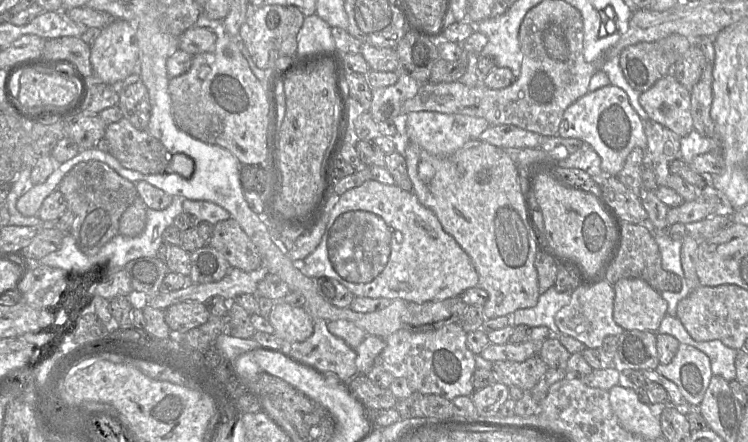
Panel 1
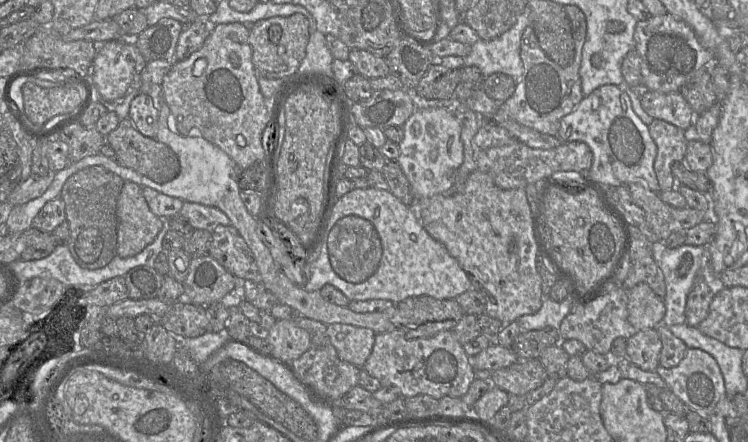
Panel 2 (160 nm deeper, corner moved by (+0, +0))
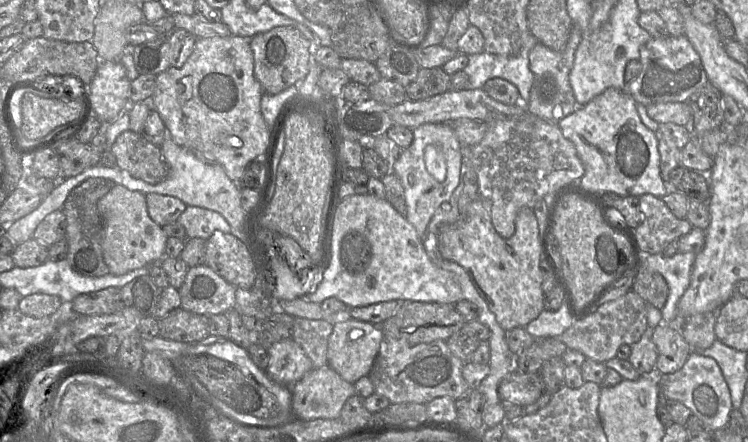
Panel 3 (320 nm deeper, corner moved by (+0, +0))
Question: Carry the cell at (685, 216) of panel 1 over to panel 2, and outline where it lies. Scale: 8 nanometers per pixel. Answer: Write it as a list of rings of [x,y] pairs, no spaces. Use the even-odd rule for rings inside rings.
[[[631,183],[628,186],[634,203],[644,212],[644,221],[638,226],[638,232],[643,234],[651,243],[663,242],[673,232],[688,230],[707,218],[707,215],[699,210],[686,206],[685,208],[674,208],[664,203],[659,193],[651,191],[644,183]]]

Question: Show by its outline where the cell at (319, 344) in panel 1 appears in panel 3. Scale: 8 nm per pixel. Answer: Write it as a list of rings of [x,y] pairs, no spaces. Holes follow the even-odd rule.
[[[328,364],[313,368],[290,387],[292,393],[292,417],[302,420],[339,418],[345,402],[355,395],[354,384],[344,380]]]

